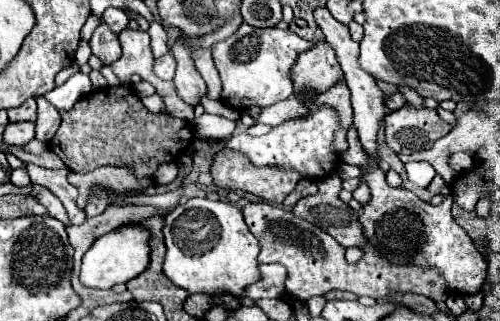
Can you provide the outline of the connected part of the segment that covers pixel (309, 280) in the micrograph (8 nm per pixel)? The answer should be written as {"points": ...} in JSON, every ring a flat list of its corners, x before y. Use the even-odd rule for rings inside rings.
{"points":[[267,202,259,204,245,204,243,206,245,224,249,226,251,234,259,240,261,252,257,256,259,262,279,262,287,268,285,288,287,294,295,296,301,302,307,302,313,296,323,296,329,290,347,290,357,296,371,296,371,298,385,298,389,292,413,292,423,294,435,302,445,300,449,292,445,292,445,280,437,276,437,272,427,268,413,268,413,266,395,266,387,260,381,260,377,252,369,246,367,254,359,260,359,264,347,264,345,248,327,232,317,228,315,224,297,218,291,210,273,206]]}

